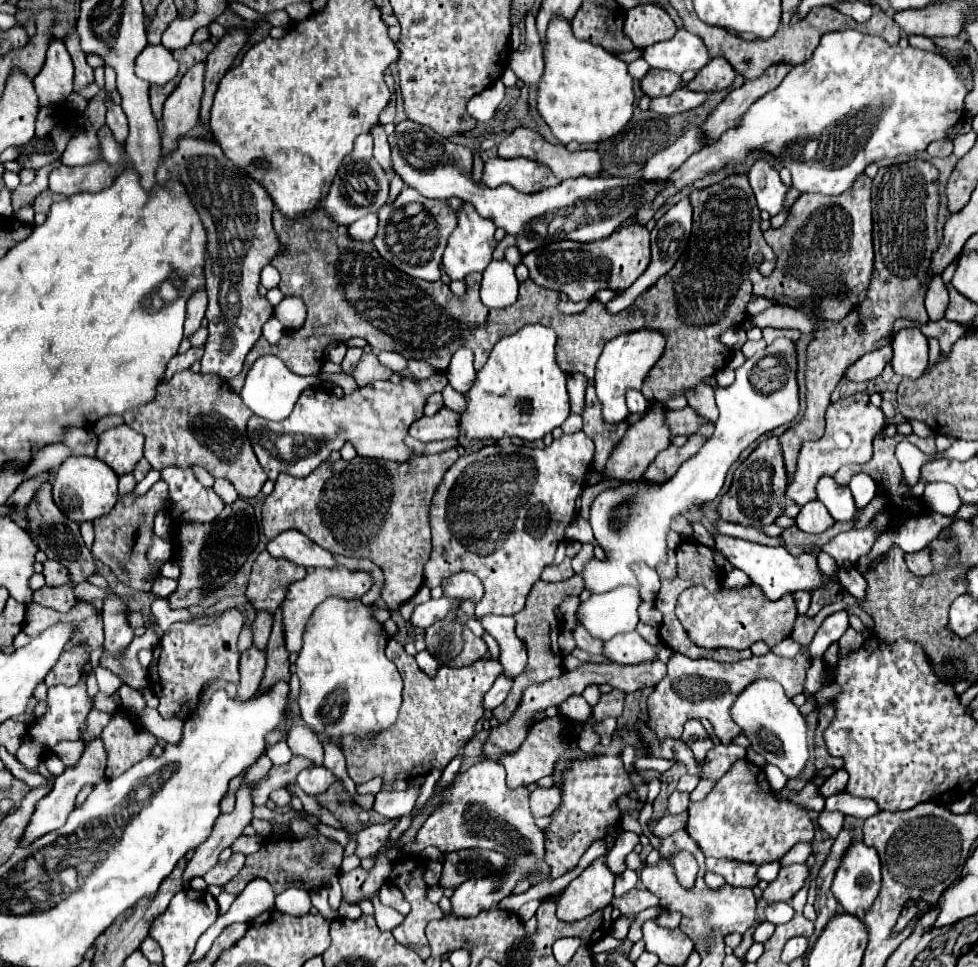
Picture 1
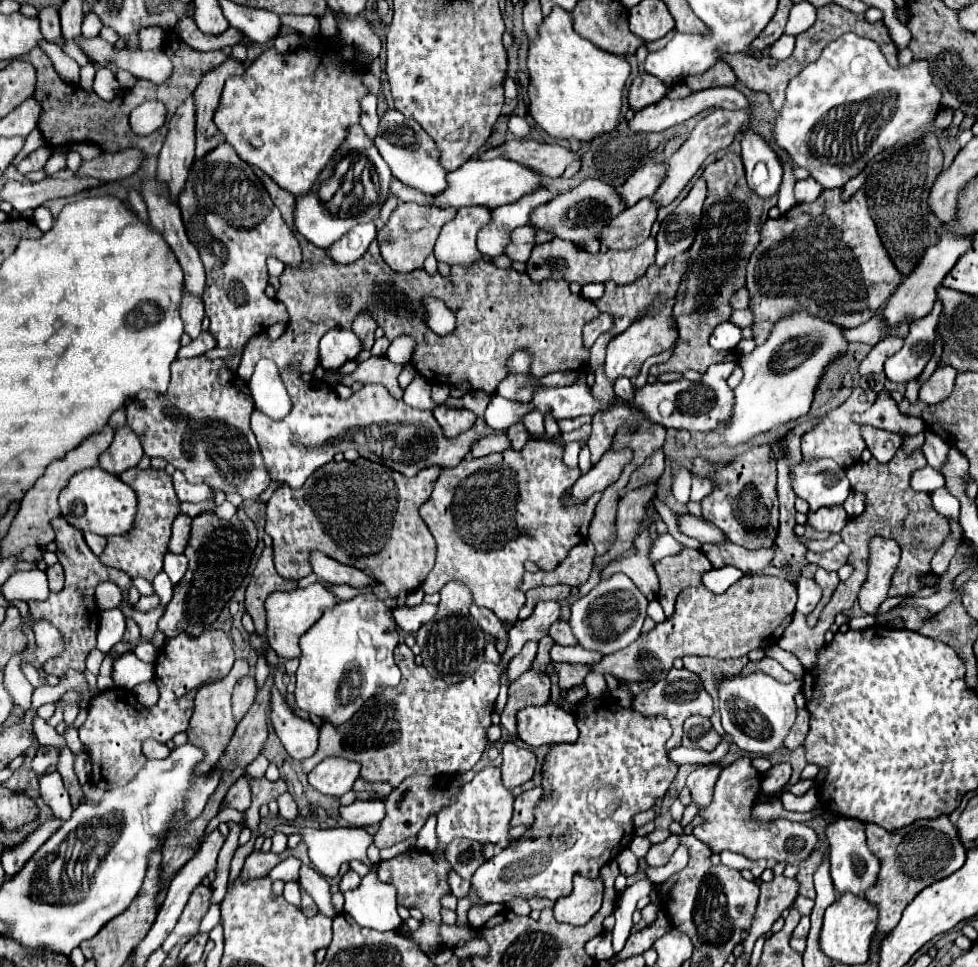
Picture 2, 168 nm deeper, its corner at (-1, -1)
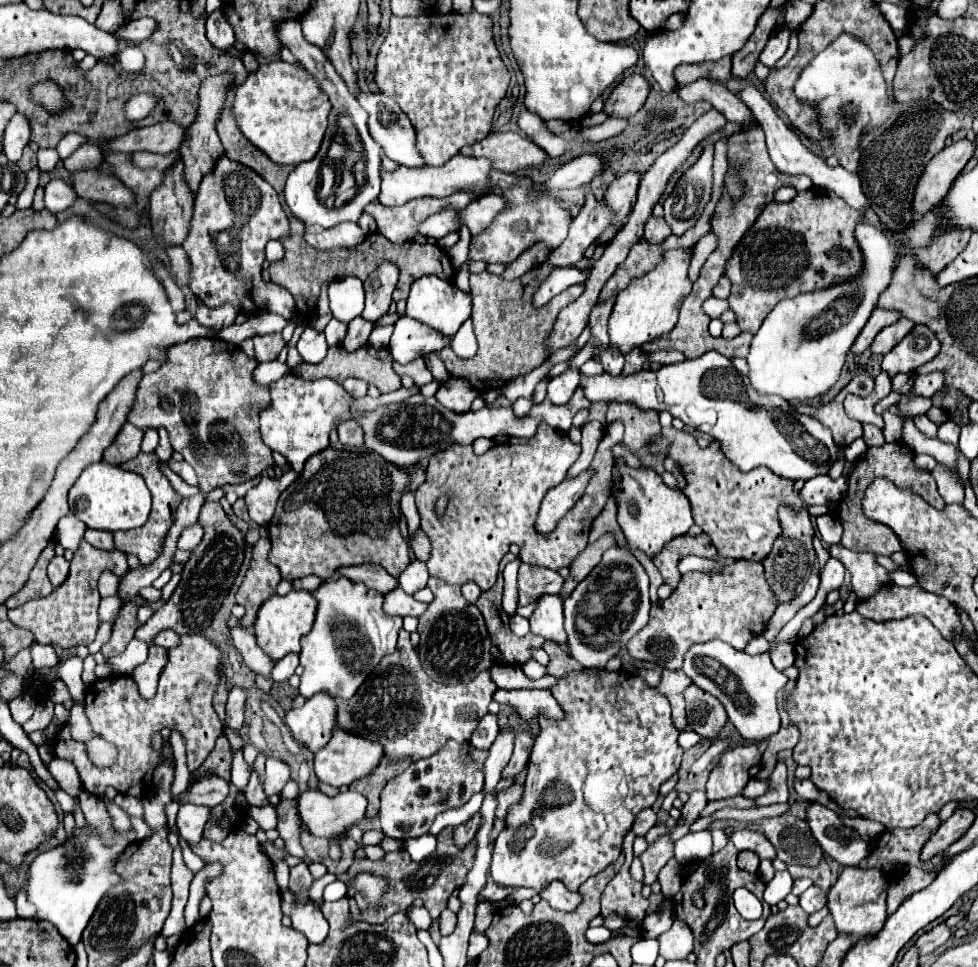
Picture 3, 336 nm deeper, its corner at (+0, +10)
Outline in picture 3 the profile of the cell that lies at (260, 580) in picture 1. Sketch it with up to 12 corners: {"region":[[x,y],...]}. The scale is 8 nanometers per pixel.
{"region":[[268,539],[254,545],[250,569],[236,593],[246,607],[240,623],[254,625],[258,609],[282,581],[268,561]]}

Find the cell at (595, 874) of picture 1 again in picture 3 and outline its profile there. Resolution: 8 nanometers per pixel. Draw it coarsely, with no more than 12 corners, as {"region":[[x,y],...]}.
{"region":[[552,881],[540,897],[552,909],[574,911],[580,893],[568,891],[562,881]]}

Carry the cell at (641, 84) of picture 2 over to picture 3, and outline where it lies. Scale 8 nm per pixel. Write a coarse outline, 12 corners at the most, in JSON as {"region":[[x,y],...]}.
{"region":[[642,73],[622,79],[604,103],[612,117],[632,117],[646,101]]}

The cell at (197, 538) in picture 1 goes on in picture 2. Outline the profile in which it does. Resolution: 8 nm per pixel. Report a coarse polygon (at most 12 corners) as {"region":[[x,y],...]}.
{"region":[[193,518],[159,630],[199,636],[243,582],[257,530]]}

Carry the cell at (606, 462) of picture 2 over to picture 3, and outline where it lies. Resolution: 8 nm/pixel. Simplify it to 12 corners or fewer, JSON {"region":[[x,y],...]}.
{"region":[[592,469],[552,487],[536,529],[548,533],[576,505]]}

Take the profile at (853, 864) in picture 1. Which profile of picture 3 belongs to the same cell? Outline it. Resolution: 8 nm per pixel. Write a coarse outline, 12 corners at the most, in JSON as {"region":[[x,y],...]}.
{"region":[[812,803],[808,825],[826,855],[860,867],[870,843],[828,807]]}

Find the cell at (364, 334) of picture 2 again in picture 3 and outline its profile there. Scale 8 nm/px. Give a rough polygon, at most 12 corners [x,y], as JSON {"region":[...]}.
{"region":[[382,261],[364,281],[364,319],[388,313],[398,269]]}

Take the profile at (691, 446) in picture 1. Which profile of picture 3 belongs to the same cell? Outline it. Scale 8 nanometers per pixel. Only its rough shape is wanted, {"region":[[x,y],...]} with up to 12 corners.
{"region":[[612,533],[572,561],[570,577],[560,593],[568,595],[600,563],[602,553],[618,547]]}

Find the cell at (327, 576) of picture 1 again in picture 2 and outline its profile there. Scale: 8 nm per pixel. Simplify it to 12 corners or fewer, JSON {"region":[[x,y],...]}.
{"region":[[323,584],[273,592],[267,642],[281,660],[337,598]]}

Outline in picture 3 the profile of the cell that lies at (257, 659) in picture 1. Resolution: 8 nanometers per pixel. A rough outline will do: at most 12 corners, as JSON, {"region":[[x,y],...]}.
{"region":[[246,689],[228,695],[226,725],[238,731],[244,725]]}

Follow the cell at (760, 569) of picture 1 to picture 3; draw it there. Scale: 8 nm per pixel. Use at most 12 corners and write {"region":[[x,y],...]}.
{"region":[[652,469],[612,487],[628,549],[652,559],[694,525],[690,501]]}

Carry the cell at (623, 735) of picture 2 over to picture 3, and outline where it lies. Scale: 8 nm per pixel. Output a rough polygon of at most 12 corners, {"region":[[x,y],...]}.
{"region":[[550,691],[490,877],[578,891],[678,771],[668,699]]}

